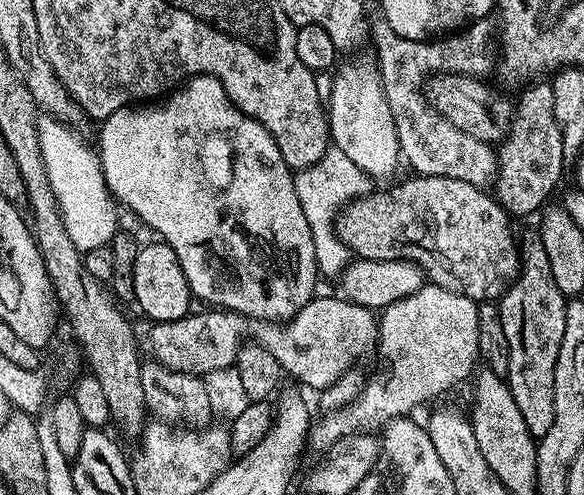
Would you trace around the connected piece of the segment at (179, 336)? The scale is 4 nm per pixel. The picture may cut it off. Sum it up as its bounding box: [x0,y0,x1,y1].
[149,296,379,391]

